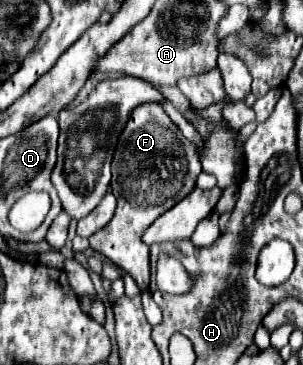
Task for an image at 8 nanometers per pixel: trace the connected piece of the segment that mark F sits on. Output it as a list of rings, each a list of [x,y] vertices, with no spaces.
[[[141,104],[129,116],[113,156],[111,190],[117,198],[113,220],[95,232],[91,248],[123,268],[141,288],[149,290],[149,246],[141,242],[145,228],[163,212],[173,208],[193,190],[193,176],[201,174],[199,158],[193,158],[193,144],[171,122],[161,104]]]

